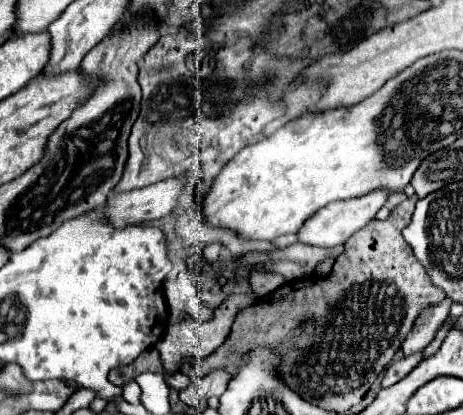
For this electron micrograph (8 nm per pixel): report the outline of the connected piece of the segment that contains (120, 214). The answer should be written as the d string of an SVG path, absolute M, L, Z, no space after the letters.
M183 178L161 180L147 188L123 192L109 198L105 212L115 226L157 220L173 210L183 188Z

